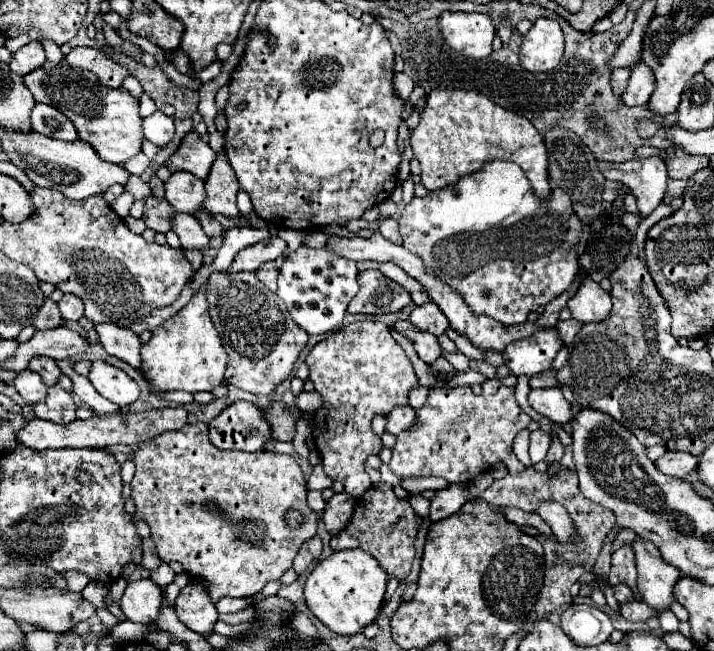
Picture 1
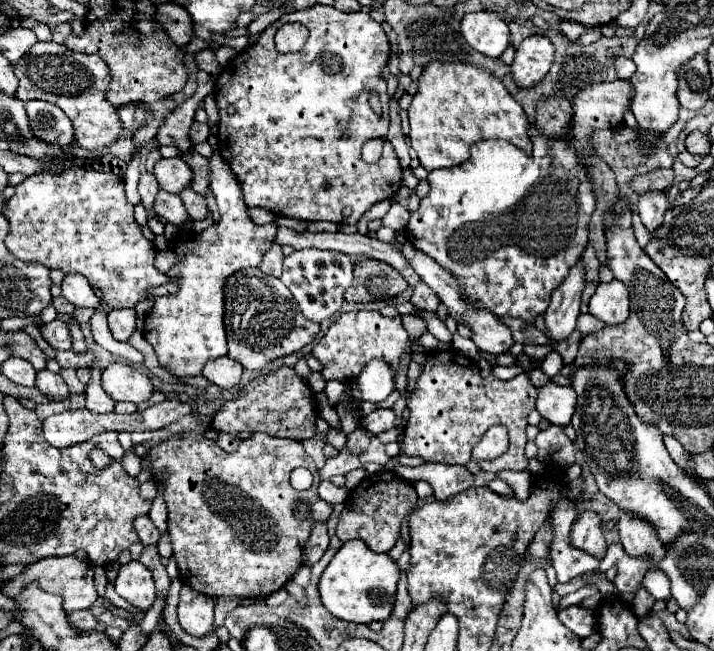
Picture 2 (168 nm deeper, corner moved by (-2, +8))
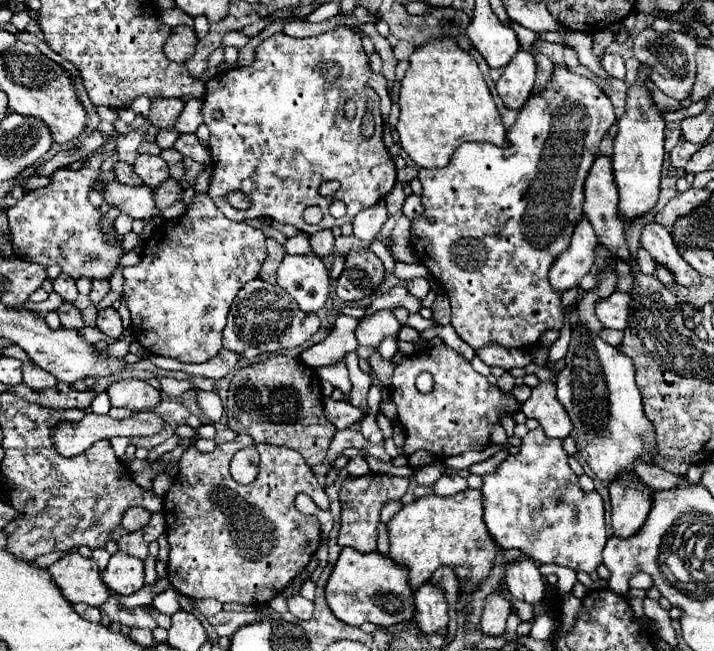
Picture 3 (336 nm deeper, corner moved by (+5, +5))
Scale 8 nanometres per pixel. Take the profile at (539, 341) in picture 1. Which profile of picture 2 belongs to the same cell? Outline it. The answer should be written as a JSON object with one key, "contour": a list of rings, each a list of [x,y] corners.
{"contour":[[[580,257],[574,269],[566,275],[562,285],[552,293],[552,301],[546,309],[544,321],[550,331],[550,339],[560,341],[566,339],[574,327],[576,319],[580,315],[580,303],[582,303],[582,291],[586,285],[586,271],[584,271],[584,259]]]}

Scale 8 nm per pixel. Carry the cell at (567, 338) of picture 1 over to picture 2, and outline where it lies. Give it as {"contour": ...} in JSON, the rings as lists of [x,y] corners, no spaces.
{"contour":[[[586,313],[586,315],[580,315],[578,317],[578,325],[576,325],[576,329],[578,331],[582,331],[584,335],[586,333],[594,333],[596,329],[604,329],[606,325],[602,323],[602,321],[598,321],[594,315],[590,315],[590,313]]]}

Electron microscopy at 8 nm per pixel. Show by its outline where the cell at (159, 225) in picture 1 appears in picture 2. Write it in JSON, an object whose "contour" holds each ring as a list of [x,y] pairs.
{"contour":[[[142,173],[140,175],[140,183],[138,183],[138,193],[140,193],[140,197],[142,197],[142,205],[146,207],[146,211],[148,211],[148,215],[154,215],[152,213],[152,203],[154,203],[154,197],[156,197],[156,193],[158,193],[158,181],[156,181],[156,177],[152,175],[152,173]]]}

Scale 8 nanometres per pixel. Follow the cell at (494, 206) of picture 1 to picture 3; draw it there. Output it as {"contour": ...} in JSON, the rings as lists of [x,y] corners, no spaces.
{"contour":[[[555,66],[555,72],[551,76],[551,84],[547,84],[547,88],[543,92],[539,92],[539,96],[531,96],[527,100],[527,104],[519,112],[517,122],[507,132],[507,140],[513,146],[499,148],[491,142],[463,142],[453,152],[453,158],[451,158],[449,166],[433,168],[433,170],[419,170],[419,180],[423,184],[421,198],[423,198],[423,208],[425,210],[419,218],[415,218],[411,222],[411,236],[409,236],[411,248],[417,254],[417,258],[429,268],[433,278],[443,286],[445,294],[451,300],[451,310],[453,310],[451,326],[473,350],[485,346],[487,342],[497,342],[505,348],[529,348],[539,340],[539,336],[545,330],[559,330],[563,326],[561,296],[549,284],[549,268],[553,266],[557,256],[569,248],[575,224],[581,220],[581,214],[583,214],[583,198],[585,198],[583,186],[585,186],[585,180],[587,180],[587,172],[591,170],[591,166],[595,162],[597,148],[603,140],[603,134],[607,134],[607,130],[615,122],[617,122],[617,116],[613,112],[613,104],[611,104],[609,96],[593,80],[581,78],[581,76],[571,74],[569,70],[565,70],[561,66]]]}

